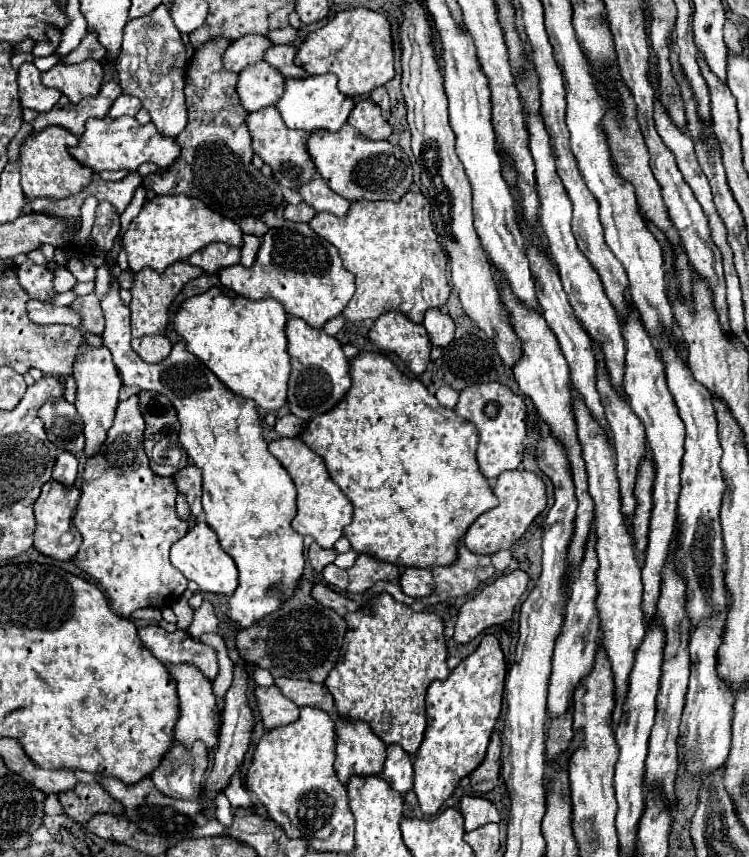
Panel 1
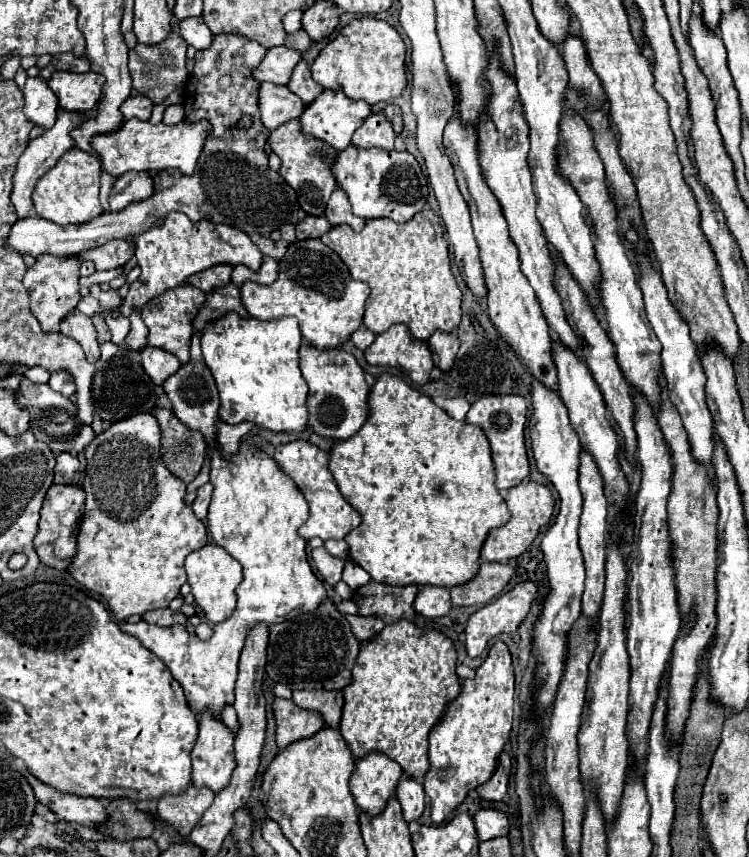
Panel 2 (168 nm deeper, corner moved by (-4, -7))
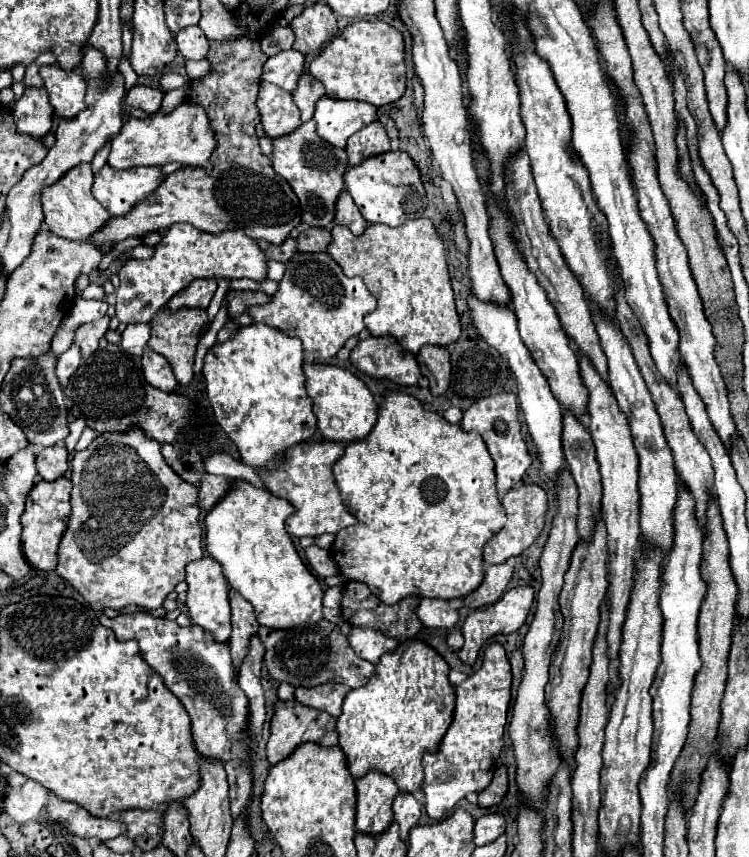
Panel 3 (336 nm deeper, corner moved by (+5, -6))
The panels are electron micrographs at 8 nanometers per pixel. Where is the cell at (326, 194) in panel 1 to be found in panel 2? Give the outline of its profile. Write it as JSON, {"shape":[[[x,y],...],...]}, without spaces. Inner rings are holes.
{"shape":[[[336,189],[326,205],[326,211],[324,211],[324,217],[328,219],[330,225],[350,225],[354,231],[362,231],[366,219],[362,217],[356,217],[352,213],[352,207],[350,207],[350,201],[346,199],[346,193],[342,189]]]}

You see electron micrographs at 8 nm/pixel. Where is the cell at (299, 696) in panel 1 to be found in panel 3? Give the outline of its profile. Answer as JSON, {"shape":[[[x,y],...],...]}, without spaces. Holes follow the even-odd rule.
{"shape":[[[321,684],[315,688],[297,688],[295,692],[295,700],[299,700],[305,706],[323,710],[327,714],[331,714],[333,718],[337,718],[341,714],[341,704],[343,698],[347,696],[349,688],[345,684]]]}

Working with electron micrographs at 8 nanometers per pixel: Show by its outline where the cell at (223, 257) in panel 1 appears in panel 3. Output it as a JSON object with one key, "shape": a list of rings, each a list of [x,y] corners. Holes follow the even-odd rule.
{"shape":[[[193,282],[193,286],[187,286],[185,290],[181,290],[181,294],[175,294],[167,308],[171,312],[177,312],[181,308],[203,308],[207,310],[211,298],[213,298],[213,292],[217,288],[217,282]]]}

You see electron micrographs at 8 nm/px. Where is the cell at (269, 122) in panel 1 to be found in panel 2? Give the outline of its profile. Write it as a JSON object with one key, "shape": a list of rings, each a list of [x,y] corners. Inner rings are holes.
{"shape":[[[296,119],[286,121],[278,129],[270,131],[268,145],[280,157],[280,161],[282,161],[280,175],[298,193],[300,207],[310,215],[322,215],[322,211],[330,199],[330,193],[336,189],[336,179],[330,173],[330,165],[334,163],[336,149],[322,143],[320,139],[314,139],[312,135],[300,135]]]}

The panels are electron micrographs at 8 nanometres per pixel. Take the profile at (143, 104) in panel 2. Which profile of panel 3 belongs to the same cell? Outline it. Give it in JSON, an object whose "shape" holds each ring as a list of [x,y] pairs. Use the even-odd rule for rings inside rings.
{"shape":[[[133,86],[127,94],[127,104],[129,106],[135,106],[135,108],[141,108],[143,112],[147,114],[153,114],[161,108],[161,100],[163,100],[163,90],[157,90],[157,88],[151,88],[151,86]]]}

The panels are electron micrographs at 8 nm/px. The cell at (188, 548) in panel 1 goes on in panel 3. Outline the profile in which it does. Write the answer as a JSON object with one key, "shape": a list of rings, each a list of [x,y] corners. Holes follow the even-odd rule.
{"shape":[[[205,556],[197,562],[191,562],[187,566],[187,580],[189,590],[187,590],[187,610],[189,610],[189,618],[193,624],[201,626],[207,634],[213,636],[215,642],[221,644],[229,644],[231,638],[231,610],[229,610],[229,584],[223,576],[221,564],[217,560],[213,560],[211,556]]]}

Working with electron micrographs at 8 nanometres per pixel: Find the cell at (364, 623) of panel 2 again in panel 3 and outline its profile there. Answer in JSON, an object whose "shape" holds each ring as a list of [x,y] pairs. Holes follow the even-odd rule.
{"shape":[[[351,628],[349,644],[359,658],[363,658],[371,664],[377,664],[383,654],[395,652],[399,646],[397,640],[389,640],[381,634],[373,634],[371,630],[357,630],[357,628]]]}

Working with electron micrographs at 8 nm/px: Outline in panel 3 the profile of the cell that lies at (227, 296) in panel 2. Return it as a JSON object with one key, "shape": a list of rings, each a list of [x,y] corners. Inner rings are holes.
{"shape":[[[237,290],[237,292],[229,292],[227,300],[229,300],[227,310],[233,310],[233,314],[237,314],[237,322],[241,322],[241,326],[249,326],[253,322],[253,318],[247,314],[247,308],[269,302],[269,296],[265,292]]]}

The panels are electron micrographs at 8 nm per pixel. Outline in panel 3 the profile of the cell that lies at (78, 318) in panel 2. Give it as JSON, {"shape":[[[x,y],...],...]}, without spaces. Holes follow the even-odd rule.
{"shape":[[[109,316],[91,322],[91,324],[83,324],[77,334],[75,334],[75,344],[81,348],[83,358],[87,358],[87,354],[93,354],[93,350],[97,350],[99,340],[105,336],[105,332],[109,330]]]}

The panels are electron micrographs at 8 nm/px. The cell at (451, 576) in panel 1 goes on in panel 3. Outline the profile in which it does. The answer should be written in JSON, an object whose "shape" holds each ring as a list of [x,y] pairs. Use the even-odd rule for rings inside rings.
{"shape":[[[509,564],[489,566],[485,570],[485,578],[483,578],[481,586],[475,592],[471,592],[469,596],[465,596],[463,604],[469,610],[477,610],[477,608],[483,608],[483,606],[497,602],[503,596],[503,592],[507,590],[511,576],[513,576],[513,568]]]}

